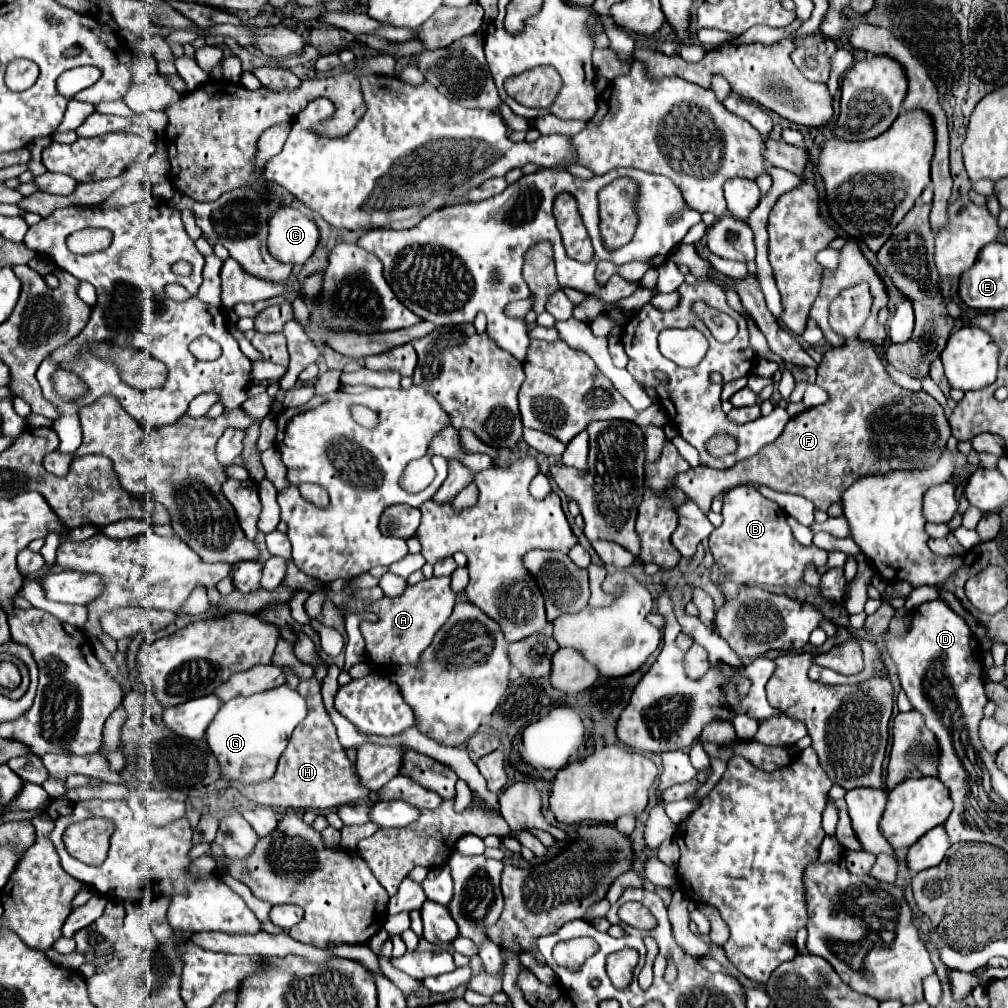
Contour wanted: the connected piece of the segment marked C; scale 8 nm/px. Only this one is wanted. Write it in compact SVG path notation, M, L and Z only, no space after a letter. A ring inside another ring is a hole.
M292 206L278 208L270 218L268 246L274 258L290 264L304 264L316 250L320 232L316 224Z

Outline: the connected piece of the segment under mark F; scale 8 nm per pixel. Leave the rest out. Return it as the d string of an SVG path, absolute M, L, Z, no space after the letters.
M866 284L852 286L844 290L832 304L830 304L830 326L834 332L842 334L846 338L846 346L832 348L824 354L820 366L818 366L818 380L816 384L828 392L828 402L820 404L816 408L804 410L802 414L794 416L786 430L782 432L782 438L778 442L772 442L770 446L764 446L754 458L738 462L738 466L730 470L714 470L708 466L690 468L686 474L678 474L674 484L692 498L702 512L710 510L710 504L714 496L738 486L738 484L764 484L778 492L794 492L798 496L808 498L816 510L828 510L830 504L840 502L844 490L848 490L858 478L868 474L884 474L888 470L898 468L920 468L920 466L932 466L944 452L946 442L950 438L950 424L942 410L942 406L926 392L912 392L906 390L890 380L890 376L884 372L884 364L872 344L860 342L856 338L860 326L866 322L870 314L872 296L868 292Z

